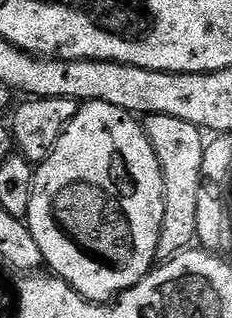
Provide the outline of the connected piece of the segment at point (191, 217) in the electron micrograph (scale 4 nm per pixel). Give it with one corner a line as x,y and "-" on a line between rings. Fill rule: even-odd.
170,114
146,116
142,123
146,138
150,138
150,146
154,146
154,154
158,154
158,166
164,179
164,213
156,247
157,261
163,262
197,243
198,186
202,182
206,136
190,122
182,122
182,118
170,118

